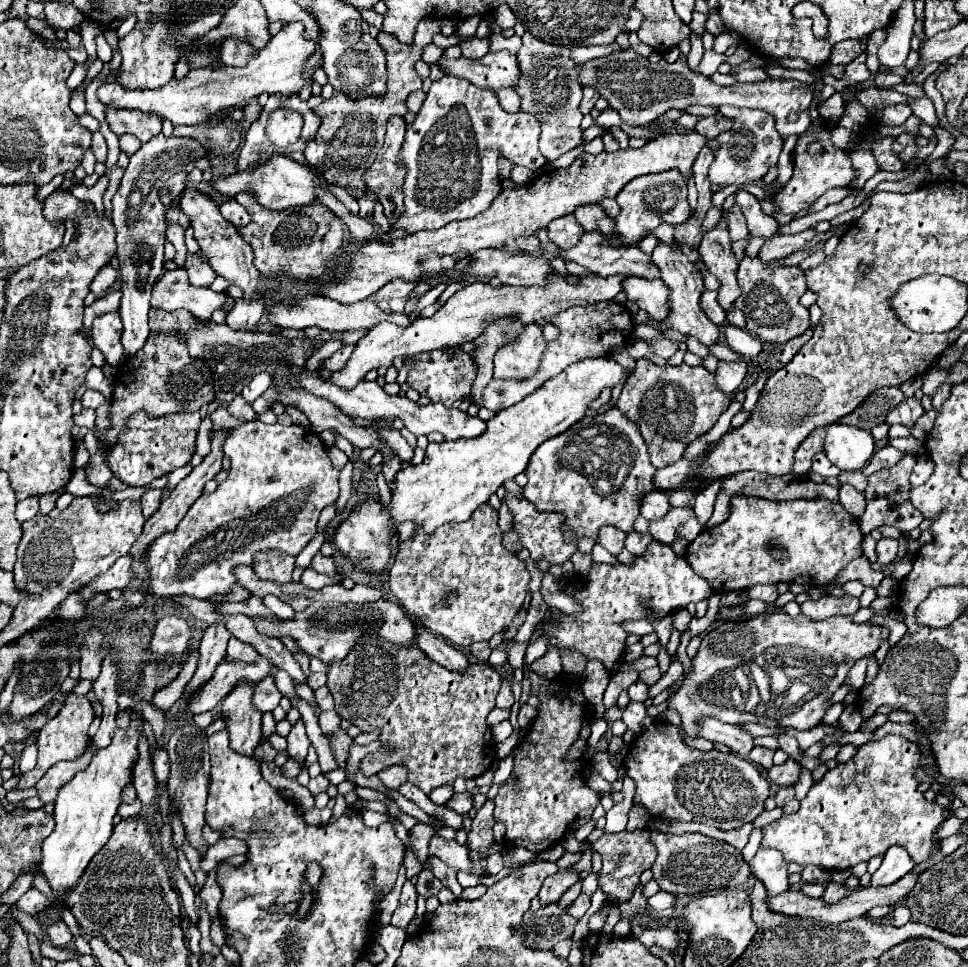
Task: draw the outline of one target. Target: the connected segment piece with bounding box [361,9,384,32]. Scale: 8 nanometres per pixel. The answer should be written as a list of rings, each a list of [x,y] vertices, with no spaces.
[[[373,9],[361,11],[362,18],[370,25],[376,27],[380,32],[383,31],[383,16],[376,13]]]

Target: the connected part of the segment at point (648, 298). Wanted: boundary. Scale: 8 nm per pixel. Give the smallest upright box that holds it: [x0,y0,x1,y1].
[622,276,668,320]

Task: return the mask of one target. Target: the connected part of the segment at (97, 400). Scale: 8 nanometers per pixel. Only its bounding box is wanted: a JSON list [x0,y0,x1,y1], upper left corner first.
[82,390,106,408]

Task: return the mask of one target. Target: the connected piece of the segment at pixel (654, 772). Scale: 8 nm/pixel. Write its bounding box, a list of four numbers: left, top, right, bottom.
[624,722,770,830]

